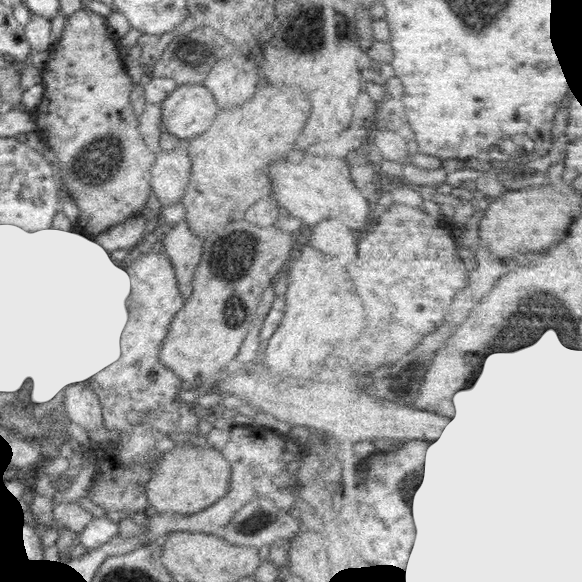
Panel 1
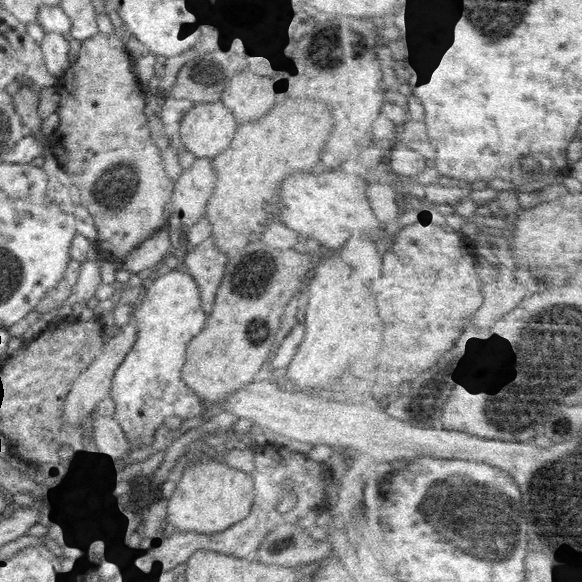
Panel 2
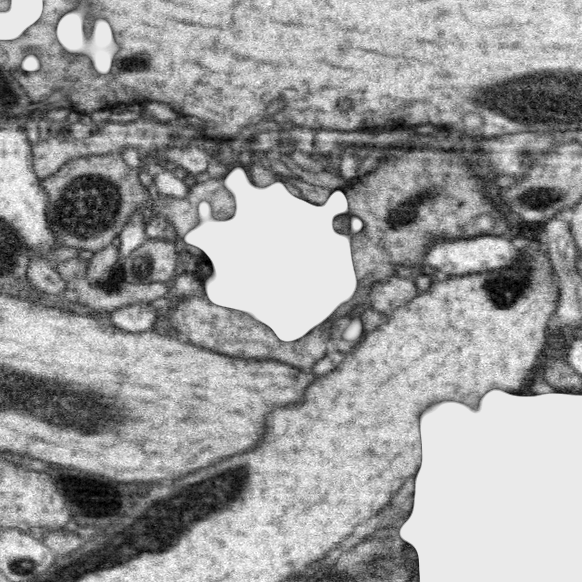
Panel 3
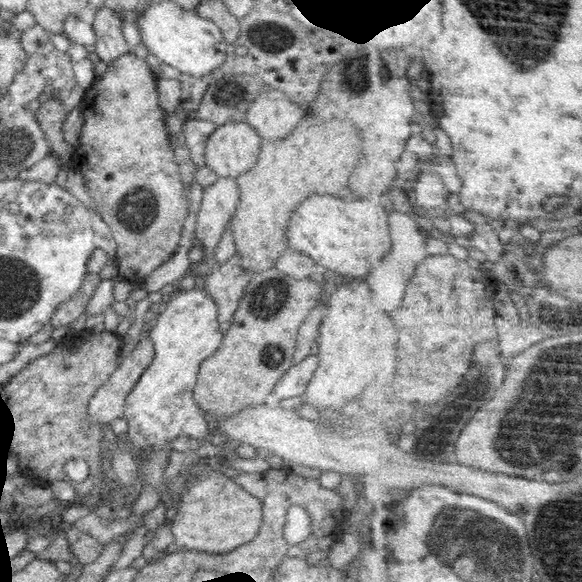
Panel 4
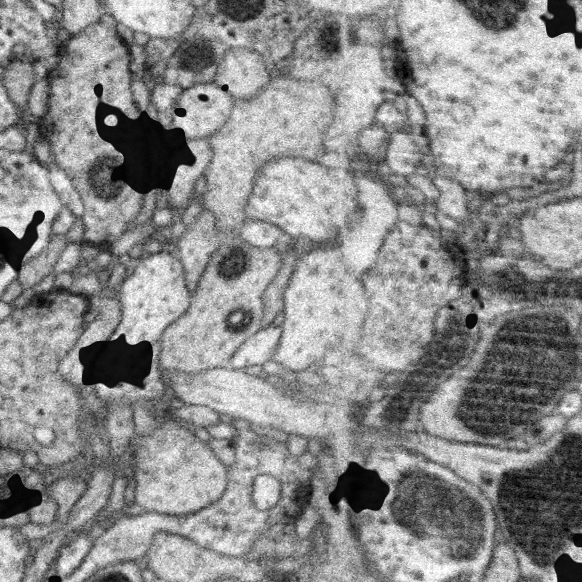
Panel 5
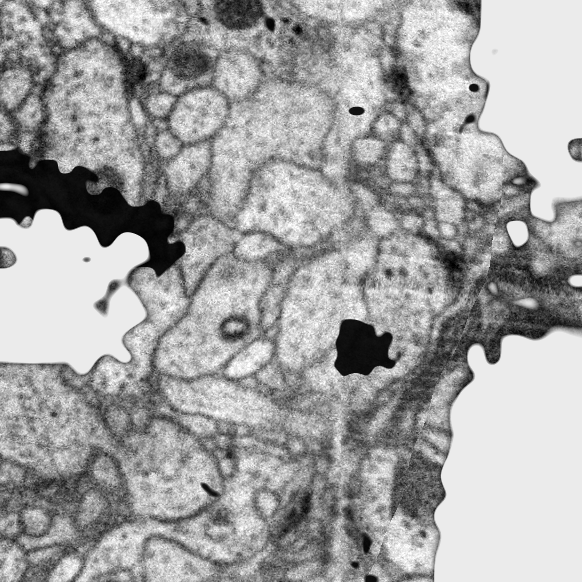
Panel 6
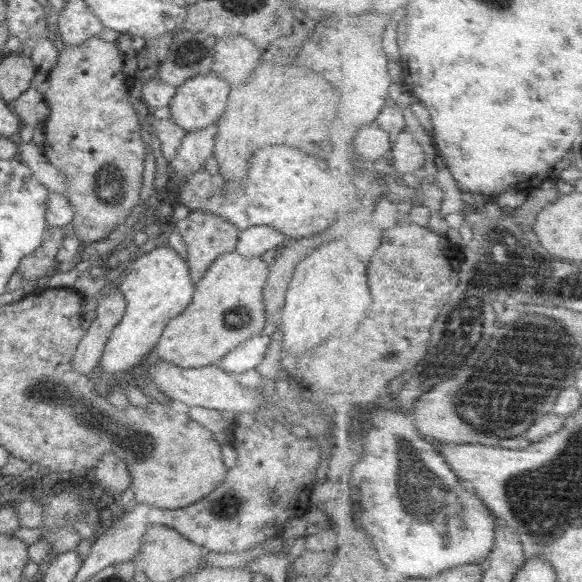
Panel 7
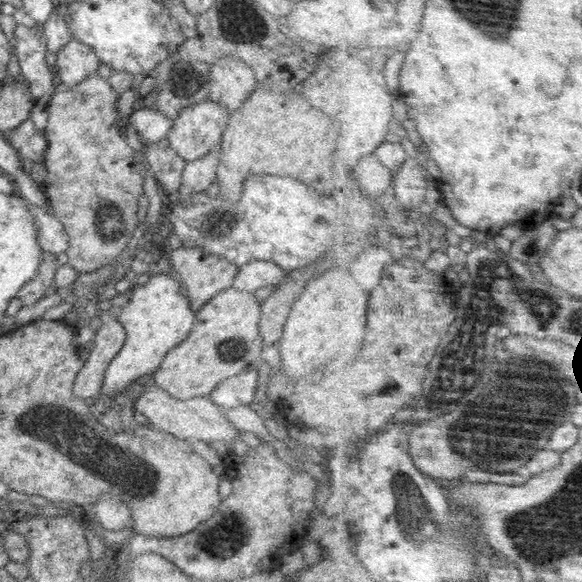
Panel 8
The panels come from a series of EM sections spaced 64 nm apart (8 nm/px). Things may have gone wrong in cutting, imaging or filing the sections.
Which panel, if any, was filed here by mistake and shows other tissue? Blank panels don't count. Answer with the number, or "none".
3

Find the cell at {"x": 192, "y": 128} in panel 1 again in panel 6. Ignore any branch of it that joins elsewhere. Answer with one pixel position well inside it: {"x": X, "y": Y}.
{"x": 198, "y": 116}

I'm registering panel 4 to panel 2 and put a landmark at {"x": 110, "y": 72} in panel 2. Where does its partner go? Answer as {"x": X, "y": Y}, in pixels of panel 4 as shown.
{"x": 136, "y": 91}

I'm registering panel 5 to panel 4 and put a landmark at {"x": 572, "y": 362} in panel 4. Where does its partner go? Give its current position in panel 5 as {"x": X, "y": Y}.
{"x": 538, "y": 332}

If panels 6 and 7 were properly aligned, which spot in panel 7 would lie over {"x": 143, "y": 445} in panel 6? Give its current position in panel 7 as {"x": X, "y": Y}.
{"x": 146, "y": 436}

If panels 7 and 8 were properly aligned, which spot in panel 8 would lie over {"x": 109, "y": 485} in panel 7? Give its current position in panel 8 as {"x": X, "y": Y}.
{"x": 105, "y": 517}

